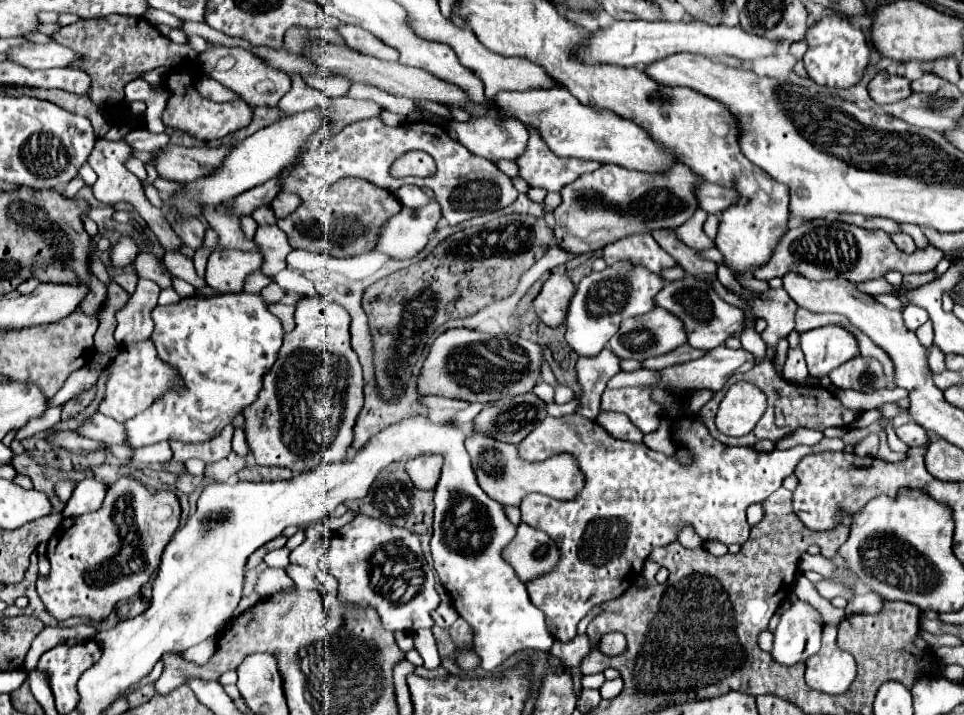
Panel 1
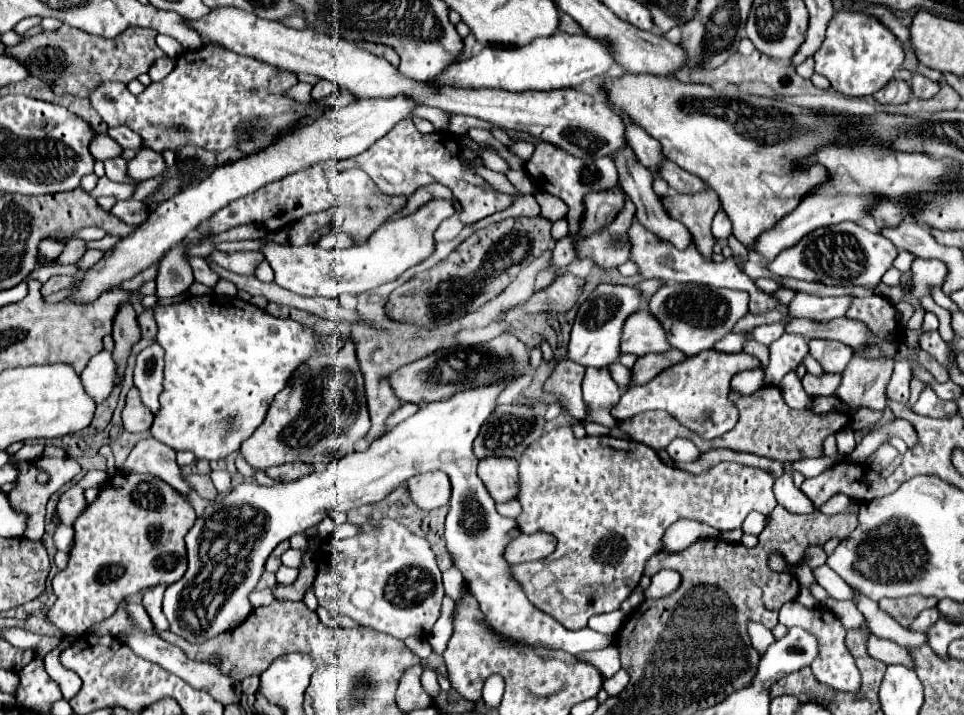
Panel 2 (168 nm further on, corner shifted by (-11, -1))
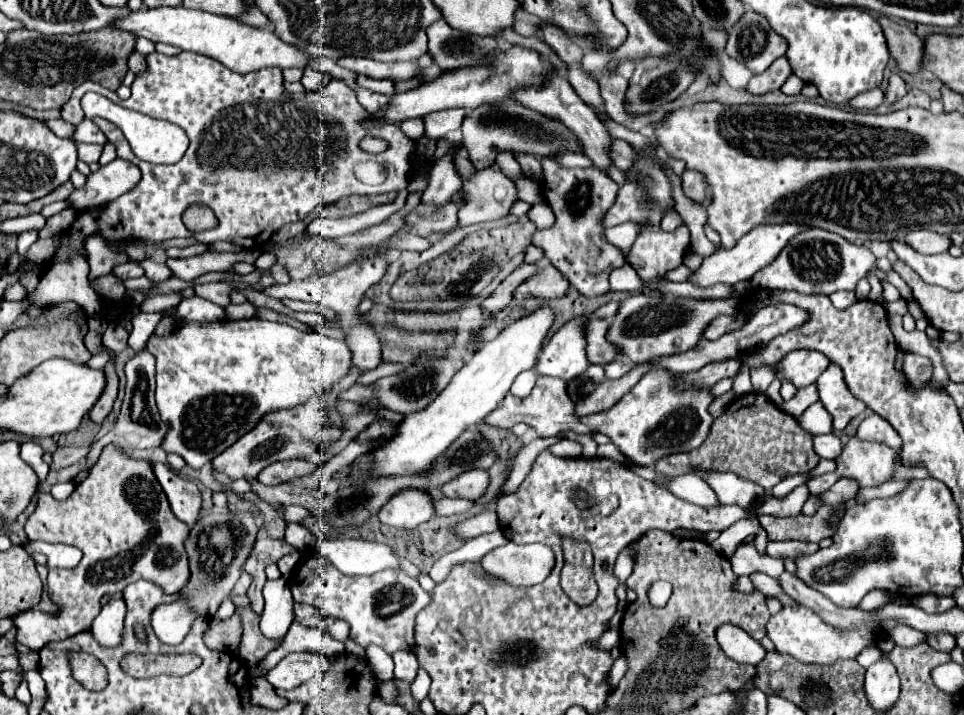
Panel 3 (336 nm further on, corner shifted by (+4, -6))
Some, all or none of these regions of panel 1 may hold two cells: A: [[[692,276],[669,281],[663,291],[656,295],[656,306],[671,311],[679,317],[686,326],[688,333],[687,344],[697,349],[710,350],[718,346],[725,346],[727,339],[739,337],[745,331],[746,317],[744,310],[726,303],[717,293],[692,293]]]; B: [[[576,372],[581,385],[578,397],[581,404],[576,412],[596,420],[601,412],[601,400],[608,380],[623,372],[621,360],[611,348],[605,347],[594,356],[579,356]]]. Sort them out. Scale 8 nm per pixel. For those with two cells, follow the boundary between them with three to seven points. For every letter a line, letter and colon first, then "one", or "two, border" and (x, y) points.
A: one
B: one

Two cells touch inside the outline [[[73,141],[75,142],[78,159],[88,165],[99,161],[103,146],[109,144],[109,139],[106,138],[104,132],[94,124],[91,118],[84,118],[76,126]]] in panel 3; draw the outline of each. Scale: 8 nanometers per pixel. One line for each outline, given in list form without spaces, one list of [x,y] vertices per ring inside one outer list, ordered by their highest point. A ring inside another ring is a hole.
[[[84,118],[84,120],[76,126],[75,133],[73,133],[73,141],[101,146],[109,144],[109,139],[106,138],[104,132],[94,124],[91,118]]]
[[[75,142],[78,159],[90,165],[101,157],[103,146],[84,142]]]

